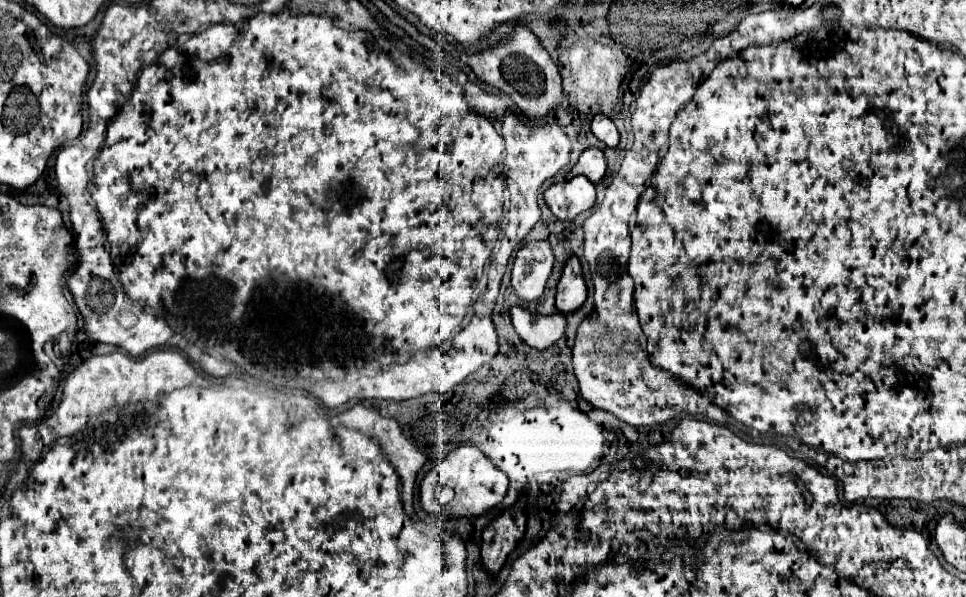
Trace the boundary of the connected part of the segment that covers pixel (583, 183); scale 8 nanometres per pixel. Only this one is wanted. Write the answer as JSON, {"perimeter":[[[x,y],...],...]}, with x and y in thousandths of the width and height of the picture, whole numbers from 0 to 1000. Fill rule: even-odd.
{"perimeter":[[[591,298],[568,312],[564,338],[579,369],[593,369],[597,358],[614,348],[616,312],[608,298]]]}

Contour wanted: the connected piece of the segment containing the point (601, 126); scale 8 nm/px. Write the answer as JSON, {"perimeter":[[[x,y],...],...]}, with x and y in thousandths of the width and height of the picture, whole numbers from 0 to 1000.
{"perimeter":[[[616,191],[612,201],[612,221],[630,248],[637,248],[641,241],[641,221],[633,198],[626,191]]]}

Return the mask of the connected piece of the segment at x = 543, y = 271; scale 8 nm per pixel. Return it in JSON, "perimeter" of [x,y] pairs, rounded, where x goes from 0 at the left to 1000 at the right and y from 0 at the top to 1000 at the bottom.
{"perimeter":[[[564,402],[546,405],[535,422],[529,456],[529,479],[533,482],[535,496],[541,499],[543,506],[552,506],[560,499],[566,466],[570,462],[572,439],[575,432],[568,405]]]}

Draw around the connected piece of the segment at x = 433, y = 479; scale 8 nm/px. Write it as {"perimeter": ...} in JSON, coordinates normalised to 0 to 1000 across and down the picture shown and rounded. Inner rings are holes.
{"perimeter":[[[475,747],[475,750],[467,754],[461,767],[452,771],[449,782],[438,801],[438,807],[436,807],[436,844],[442,858],[450,858],[450,861],[463,864],[463,868],[498,864],[523,834],[525,811],[527,811],[527,804],[525,804],[523,791],[512,784],[510,774],[496,750]],[[454,811],[463,811],[471,821],[471,834],[465,844],[454,844],[450,838],[450,817]]]}

